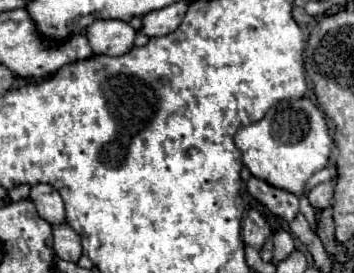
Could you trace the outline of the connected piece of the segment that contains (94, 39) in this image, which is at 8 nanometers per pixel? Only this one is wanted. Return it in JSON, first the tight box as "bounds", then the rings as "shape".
{"bounds":[83,20,137,56],"shape":[[[95,20],[83,30],[83,34],[95,54],[121,56],[133,48],[137,32],[123,20]]]}

